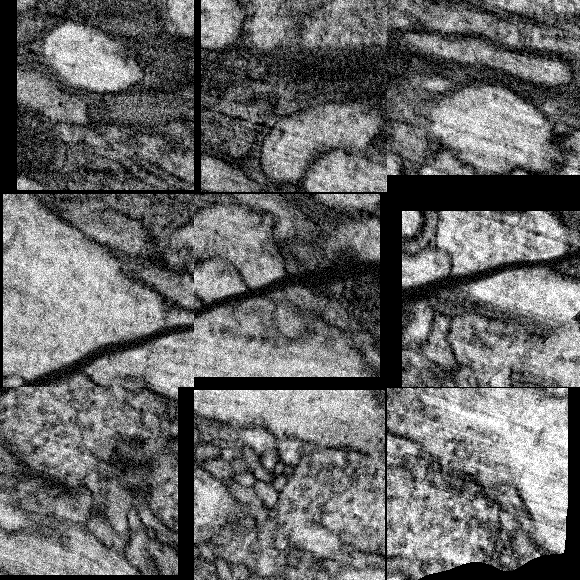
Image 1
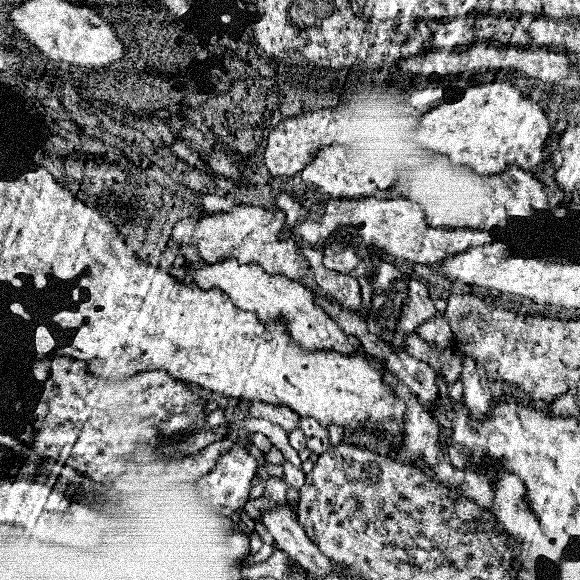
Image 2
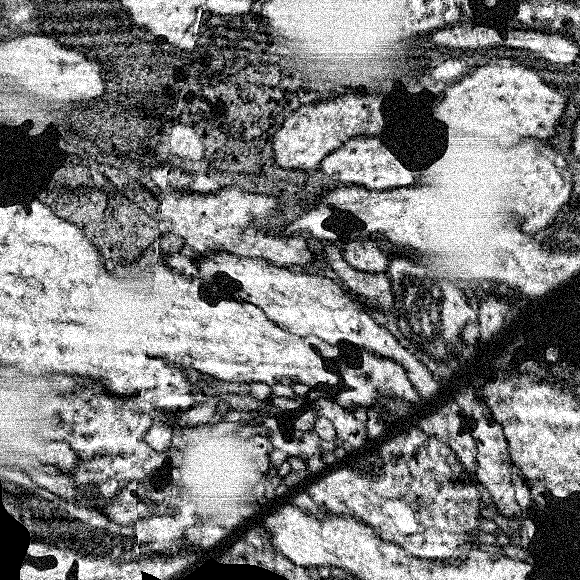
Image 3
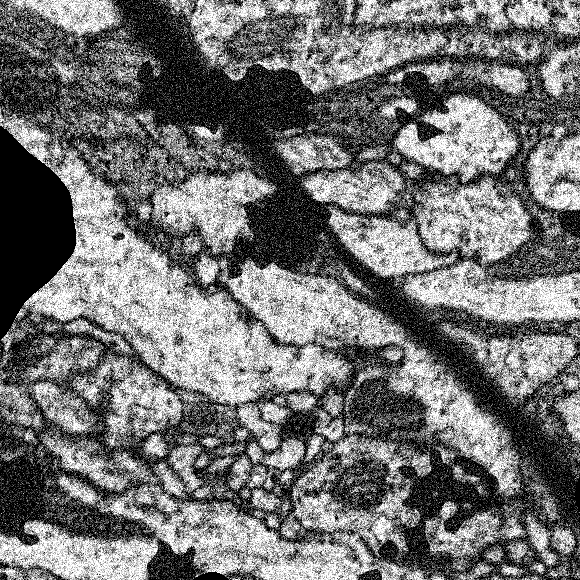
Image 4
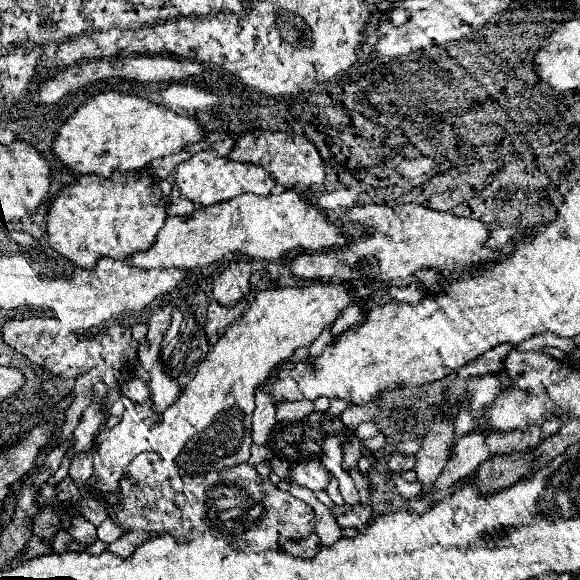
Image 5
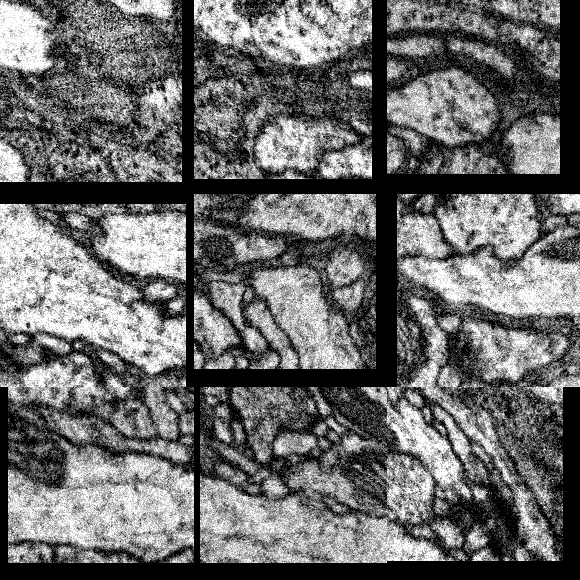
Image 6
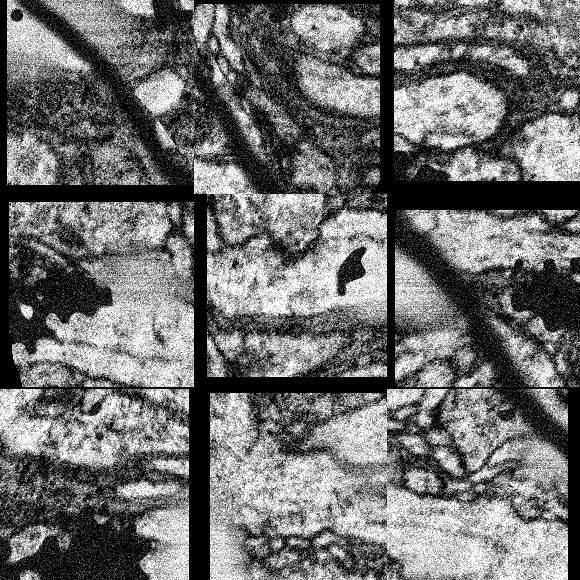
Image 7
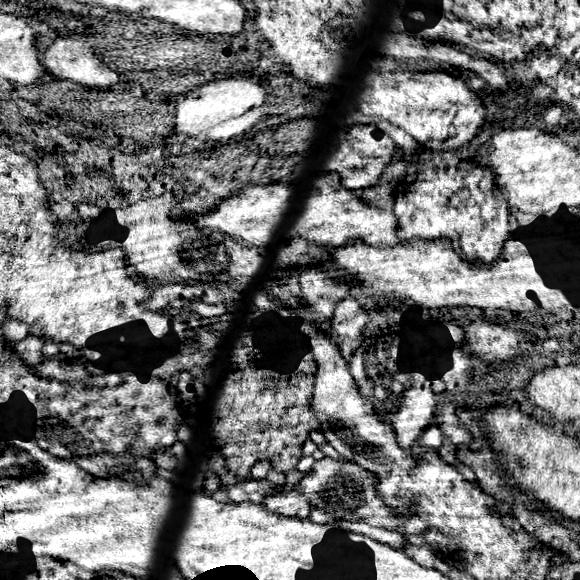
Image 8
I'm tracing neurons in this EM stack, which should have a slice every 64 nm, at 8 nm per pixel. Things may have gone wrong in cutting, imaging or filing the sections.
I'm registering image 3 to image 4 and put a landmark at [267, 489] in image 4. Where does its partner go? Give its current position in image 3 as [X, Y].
[286, 478]

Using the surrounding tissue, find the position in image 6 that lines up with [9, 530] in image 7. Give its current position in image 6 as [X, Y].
[255, 133]

